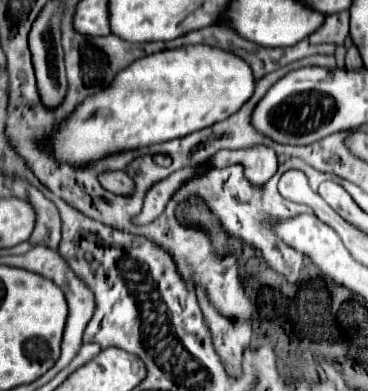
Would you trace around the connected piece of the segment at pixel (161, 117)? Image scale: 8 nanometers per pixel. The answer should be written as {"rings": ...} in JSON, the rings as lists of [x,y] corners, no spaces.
{"rings":[[[206,44],[162,50],[136,60],[114,78],[110,88],[84,100],[82,108],[58,128],[54,152],[62,162],[84,166],[120,150],[182,138],[238,112],[252,98],[254,86],[250,64],[234,52]]]}

